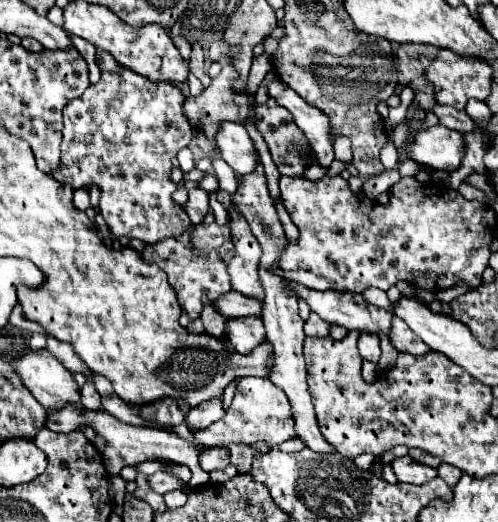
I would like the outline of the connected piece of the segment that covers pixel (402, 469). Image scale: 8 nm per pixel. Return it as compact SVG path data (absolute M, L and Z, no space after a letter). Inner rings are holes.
M408 454L402 458L396 458L392 462L392 468L394 468L396 478L400 482L410 482L410 484L424 484L424 482L430 482L432 478L438 476L436 468L426 468L426 464L418 464Z

